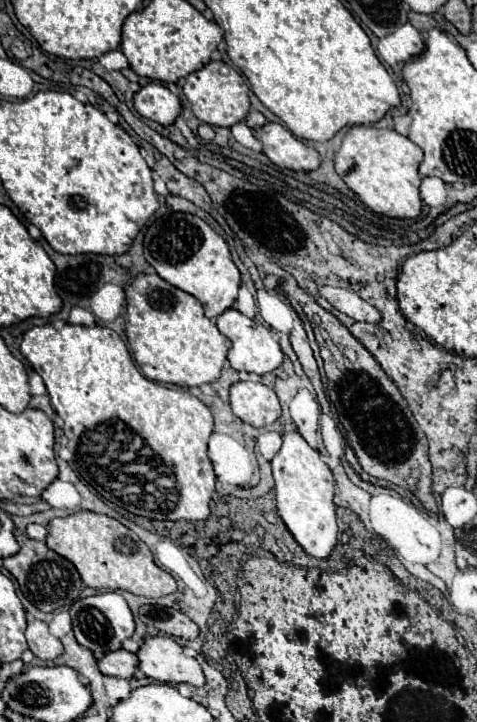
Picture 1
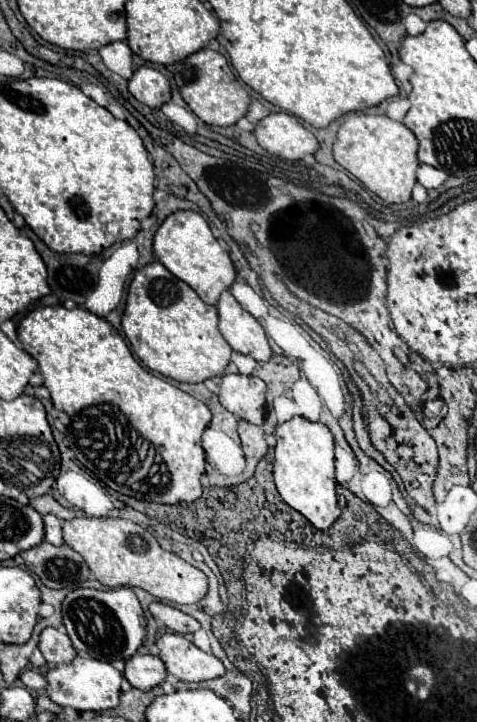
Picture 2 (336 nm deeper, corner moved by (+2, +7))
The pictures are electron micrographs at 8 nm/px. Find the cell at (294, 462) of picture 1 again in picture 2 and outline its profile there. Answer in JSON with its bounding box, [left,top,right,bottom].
[274,416,340,530]

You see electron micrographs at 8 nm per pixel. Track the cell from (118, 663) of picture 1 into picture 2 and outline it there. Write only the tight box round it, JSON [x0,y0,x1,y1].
[124,654,166,690]

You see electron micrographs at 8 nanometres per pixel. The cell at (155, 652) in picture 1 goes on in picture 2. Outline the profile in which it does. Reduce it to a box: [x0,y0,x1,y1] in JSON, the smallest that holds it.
[156,634,224,682]

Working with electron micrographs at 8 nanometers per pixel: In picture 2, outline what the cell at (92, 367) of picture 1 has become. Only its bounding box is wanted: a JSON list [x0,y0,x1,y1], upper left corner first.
[18,306,210,504]

